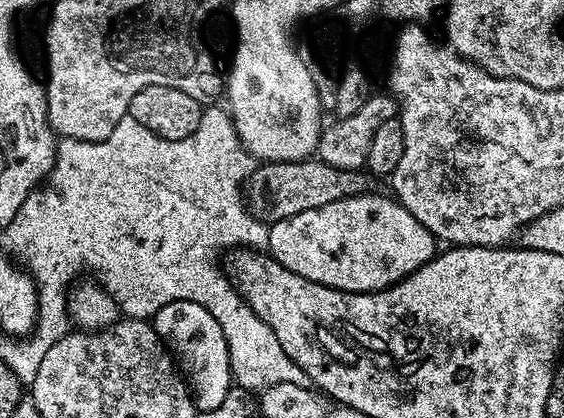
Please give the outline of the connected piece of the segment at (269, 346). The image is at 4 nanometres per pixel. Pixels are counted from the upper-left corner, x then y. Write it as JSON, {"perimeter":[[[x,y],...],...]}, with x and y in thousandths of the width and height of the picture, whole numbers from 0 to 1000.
{"perimeter":[[[417,684],[408,699],[387,699],[387,756],[381,766],[390,773],[399,816],[406,823],[410,897],[426,928],[440,938],[466,938],[486,921],[504,914],[525,921],[528,904],[546,904],[546,895],[521,900],[521,885],[527,885],[528,876],[504,847],[502,830],[496,828],[482,785],[431,722]]]}

